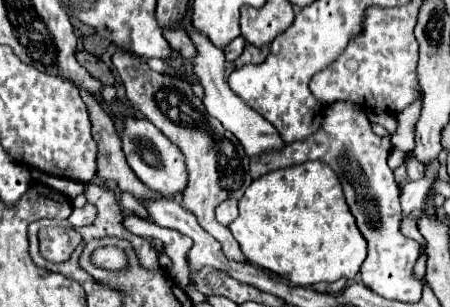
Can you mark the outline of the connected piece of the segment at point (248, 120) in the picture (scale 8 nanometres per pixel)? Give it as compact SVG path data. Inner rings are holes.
M191 26L191 40L195 42L197 46L197 56L193 58L193 72L195 76L199 78L201 86L205 88L205 98L203 98L203 104L207 108L207 112L217 118L229 132L233 132L233 136L241 142L241 146L245 148L245 152L249 156L255 156L255 154L263 154L267 150L277 150L277 148L283 148L285 142L283 138L279 138L279 132L263 118L259 116L255 110L251 110L237 94L231 92L231 88L227 86L227 80L223 76L223 70L225 70L225 56L223 56L223 50L215 48L205 36L197 34Z

